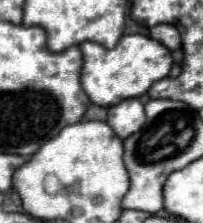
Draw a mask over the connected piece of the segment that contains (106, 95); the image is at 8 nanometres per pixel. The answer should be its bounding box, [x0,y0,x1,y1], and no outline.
[79,35,173,107]

